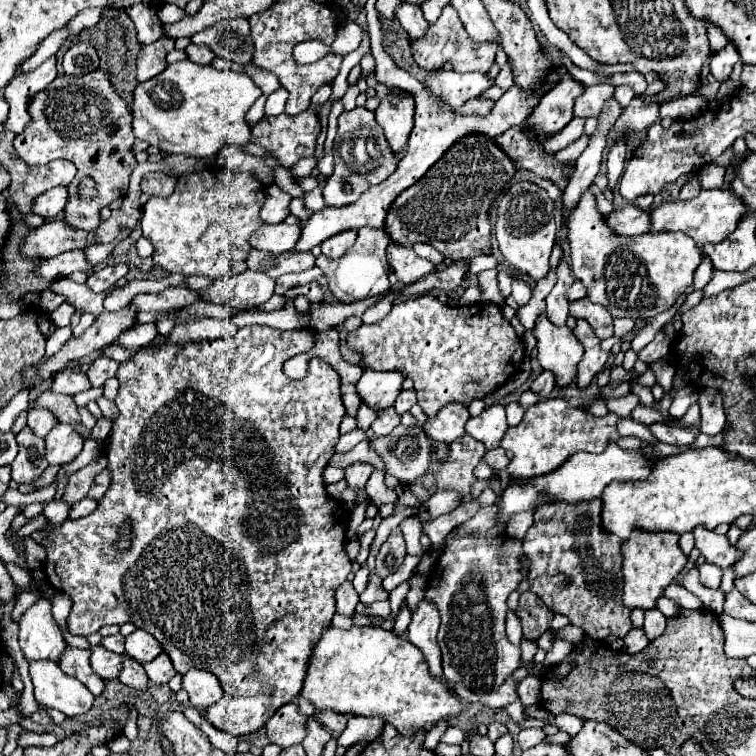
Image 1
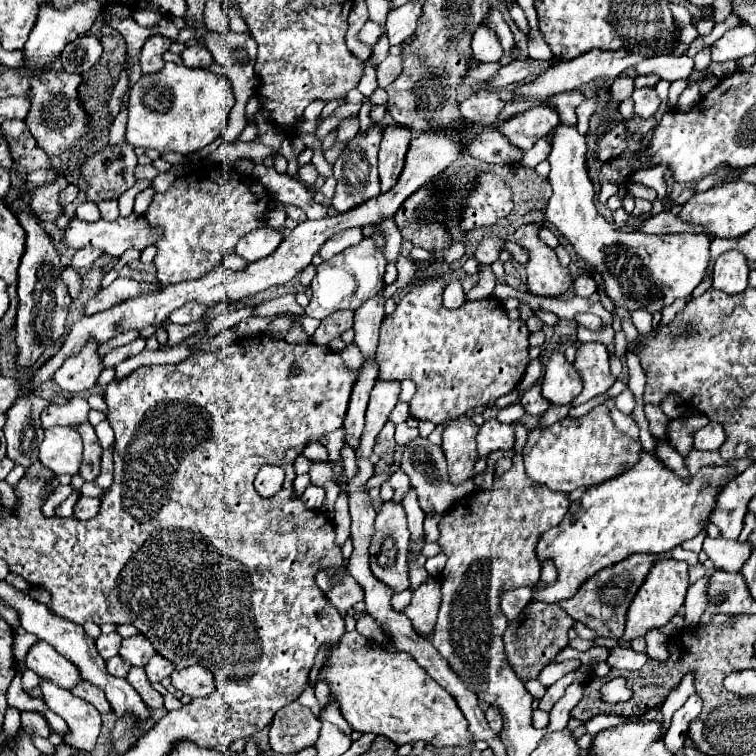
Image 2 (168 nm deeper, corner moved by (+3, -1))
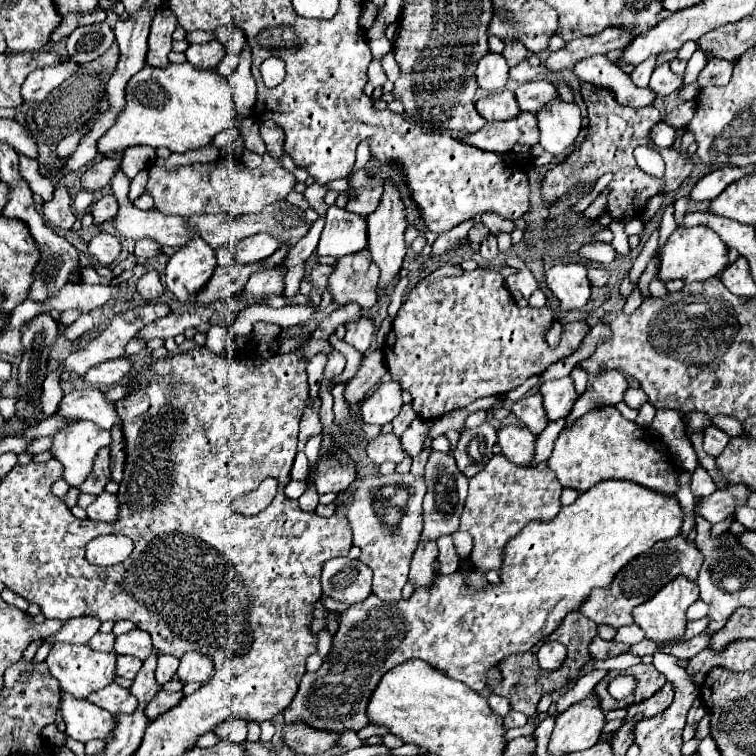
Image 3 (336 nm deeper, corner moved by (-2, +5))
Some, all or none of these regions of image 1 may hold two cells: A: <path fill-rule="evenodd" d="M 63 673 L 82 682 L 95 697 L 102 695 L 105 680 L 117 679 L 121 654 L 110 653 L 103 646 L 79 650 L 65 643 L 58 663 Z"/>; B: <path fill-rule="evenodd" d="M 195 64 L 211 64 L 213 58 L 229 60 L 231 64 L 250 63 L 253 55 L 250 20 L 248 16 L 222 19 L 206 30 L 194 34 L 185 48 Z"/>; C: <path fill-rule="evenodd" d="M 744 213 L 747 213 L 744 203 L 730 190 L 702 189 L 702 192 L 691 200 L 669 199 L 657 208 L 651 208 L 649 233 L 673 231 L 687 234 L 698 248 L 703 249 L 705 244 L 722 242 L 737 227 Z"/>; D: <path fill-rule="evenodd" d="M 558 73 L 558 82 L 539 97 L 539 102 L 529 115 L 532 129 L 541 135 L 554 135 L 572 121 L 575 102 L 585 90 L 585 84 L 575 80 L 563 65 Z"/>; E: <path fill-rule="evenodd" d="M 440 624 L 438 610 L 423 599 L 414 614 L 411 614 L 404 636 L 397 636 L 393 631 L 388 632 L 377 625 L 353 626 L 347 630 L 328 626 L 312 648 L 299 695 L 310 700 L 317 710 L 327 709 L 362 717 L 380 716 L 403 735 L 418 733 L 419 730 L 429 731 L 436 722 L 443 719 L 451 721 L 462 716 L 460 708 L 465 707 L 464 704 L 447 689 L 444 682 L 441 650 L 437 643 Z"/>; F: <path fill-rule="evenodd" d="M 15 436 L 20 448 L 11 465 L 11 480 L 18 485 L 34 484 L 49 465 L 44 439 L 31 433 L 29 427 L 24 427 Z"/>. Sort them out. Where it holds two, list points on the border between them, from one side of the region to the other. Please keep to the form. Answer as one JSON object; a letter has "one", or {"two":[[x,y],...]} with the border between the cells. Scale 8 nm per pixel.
{"A":{"two":[[91,649],[90,667],[104,680]]},"B":{"two":[[191,43],[203,43],[215,56]]},"C":"one","D":"one","E":{"two":[[404,635],[421,652],[429,672],[434,677],[443,680]]},"F":"one"}

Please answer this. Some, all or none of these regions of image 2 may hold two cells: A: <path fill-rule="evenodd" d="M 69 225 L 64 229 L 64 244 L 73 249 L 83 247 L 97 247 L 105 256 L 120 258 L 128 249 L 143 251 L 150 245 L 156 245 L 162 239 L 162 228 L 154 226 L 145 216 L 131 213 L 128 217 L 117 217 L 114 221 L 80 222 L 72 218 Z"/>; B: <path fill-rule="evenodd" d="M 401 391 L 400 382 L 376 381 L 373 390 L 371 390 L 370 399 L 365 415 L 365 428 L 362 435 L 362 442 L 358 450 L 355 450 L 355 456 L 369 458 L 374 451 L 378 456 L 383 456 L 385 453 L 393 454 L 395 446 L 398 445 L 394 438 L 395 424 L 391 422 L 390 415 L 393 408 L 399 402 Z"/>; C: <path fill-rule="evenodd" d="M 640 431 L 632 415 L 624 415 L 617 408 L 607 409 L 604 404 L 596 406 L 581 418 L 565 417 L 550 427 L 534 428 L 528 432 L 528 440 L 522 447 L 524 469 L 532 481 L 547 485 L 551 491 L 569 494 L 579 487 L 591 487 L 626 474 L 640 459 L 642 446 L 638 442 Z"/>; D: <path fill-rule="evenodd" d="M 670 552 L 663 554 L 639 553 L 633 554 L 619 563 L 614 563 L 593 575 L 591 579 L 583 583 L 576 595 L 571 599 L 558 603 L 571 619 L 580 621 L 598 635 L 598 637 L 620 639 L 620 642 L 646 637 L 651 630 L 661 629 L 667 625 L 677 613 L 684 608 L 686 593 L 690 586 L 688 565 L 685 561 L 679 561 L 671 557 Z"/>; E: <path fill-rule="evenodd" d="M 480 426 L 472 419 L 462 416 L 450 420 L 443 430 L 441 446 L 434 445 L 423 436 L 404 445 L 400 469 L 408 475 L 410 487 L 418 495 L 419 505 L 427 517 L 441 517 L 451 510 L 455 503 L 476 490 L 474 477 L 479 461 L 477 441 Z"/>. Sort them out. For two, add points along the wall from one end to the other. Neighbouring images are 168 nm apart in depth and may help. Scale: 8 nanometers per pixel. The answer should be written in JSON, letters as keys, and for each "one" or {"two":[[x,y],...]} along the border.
{"A":"one","B":{"two":[[389,420],[375,437],[374,450]]},"C":{"two":[[610,410],[610,417],[614,425],[625,434],[637,440]]},"D":{"two":[[671,558],[658,561],[650,569],[628,606],[625,614],[625,626],[620,639]]},"E":{"two":[[441,446],[449,479],[454,483],[462,482],[469,478],[473,479]]}}

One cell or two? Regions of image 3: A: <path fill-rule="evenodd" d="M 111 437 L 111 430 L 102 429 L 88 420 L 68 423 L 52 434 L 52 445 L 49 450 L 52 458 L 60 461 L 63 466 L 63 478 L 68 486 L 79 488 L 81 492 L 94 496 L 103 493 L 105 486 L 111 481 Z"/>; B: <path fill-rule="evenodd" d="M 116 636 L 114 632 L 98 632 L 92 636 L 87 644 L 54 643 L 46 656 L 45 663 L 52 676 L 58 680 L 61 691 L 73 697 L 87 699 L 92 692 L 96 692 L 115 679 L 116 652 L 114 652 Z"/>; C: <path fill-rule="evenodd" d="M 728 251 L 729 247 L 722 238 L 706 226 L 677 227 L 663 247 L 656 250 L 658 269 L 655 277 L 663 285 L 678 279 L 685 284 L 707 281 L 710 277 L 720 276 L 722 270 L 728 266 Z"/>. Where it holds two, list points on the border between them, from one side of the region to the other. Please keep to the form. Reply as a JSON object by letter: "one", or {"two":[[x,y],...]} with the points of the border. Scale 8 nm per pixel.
{"A":{"two":[[108,446],[105,445],[97,452],[91,470],[79,487]]},"B":{"two":[[86,644],[94,650],[113,652]]},"C":"one"}

